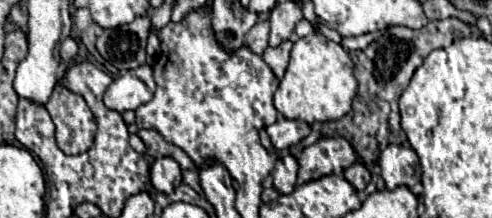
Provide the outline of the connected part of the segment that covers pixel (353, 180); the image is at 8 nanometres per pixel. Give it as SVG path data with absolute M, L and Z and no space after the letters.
M356 162L356 164L352 164L350 168L344 170L344 178L346 178L358 192L362 192L362 190L366 188L366 184L370 182L370 172L366 170L366 166L364 166L362 162Z

